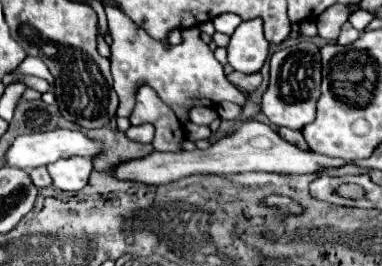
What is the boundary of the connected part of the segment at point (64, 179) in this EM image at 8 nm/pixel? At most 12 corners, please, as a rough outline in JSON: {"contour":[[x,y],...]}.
{"contour":[[58,159],[48,165],[54,187],[80,191],[90,159]]}

